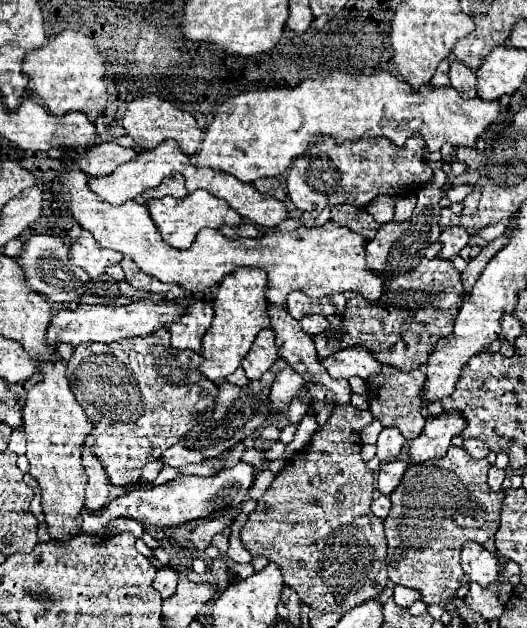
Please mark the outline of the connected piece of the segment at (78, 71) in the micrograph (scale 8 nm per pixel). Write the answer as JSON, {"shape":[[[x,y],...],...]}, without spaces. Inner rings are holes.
{"shape":[[[63,31],[41,49],[27,53],[23,71],[29,75],[43,107],[53,115],[83,111],[91,117],[91,121],[95,121],[107,105],[109,93],[105,77],[109,77],[109,57],[103,53],[93,53],[91,39],[81,31]]]}

